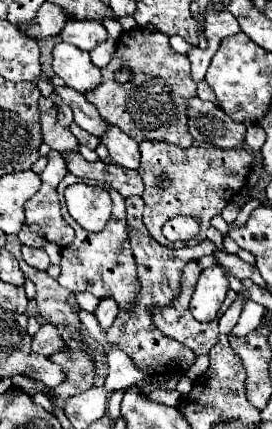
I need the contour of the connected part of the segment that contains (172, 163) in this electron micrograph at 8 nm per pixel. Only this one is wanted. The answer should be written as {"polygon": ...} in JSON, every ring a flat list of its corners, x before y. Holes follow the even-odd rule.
{"polygon":[[142,141,140,143,142,159,138,173,146,185,144,189,144,225,148,233,166,247,188,247,206,239,210,219,220,215,226,203,236,197,248,183,248,175,254,171,256,155,248,149,206,149,206,147,188,147,180,149,166,141],[186,215,198,219,200,233,190,241,170,243,162,235,162,227,168,219]]}

